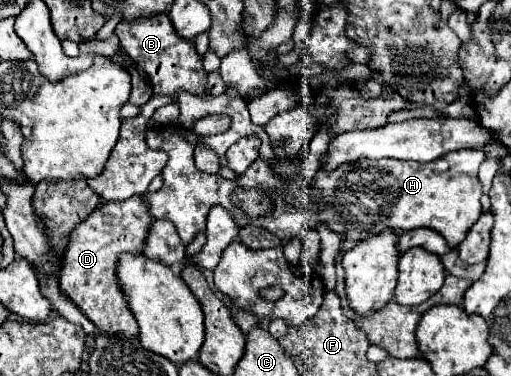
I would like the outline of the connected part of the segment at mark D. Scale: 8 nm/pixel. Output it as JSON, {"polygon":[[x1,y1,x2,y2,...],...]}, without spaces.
{"polygon":[[135,195,125,201,101,203,95,213,71,231,71,241,59,273,59,287,103,333,123,333,127,337,139,333,137,321,131,309,127,309,127,297,123,297,123,289,119,289,115,269,119,255,143,255,143,245,151,223,153,217,147,209,147,201,143,201,143,195]]}

